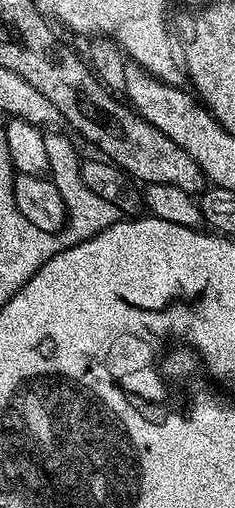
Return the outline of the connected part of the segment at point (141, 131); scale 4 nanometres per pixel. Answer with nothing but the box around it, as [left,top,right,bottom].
[108,111,207,195]

